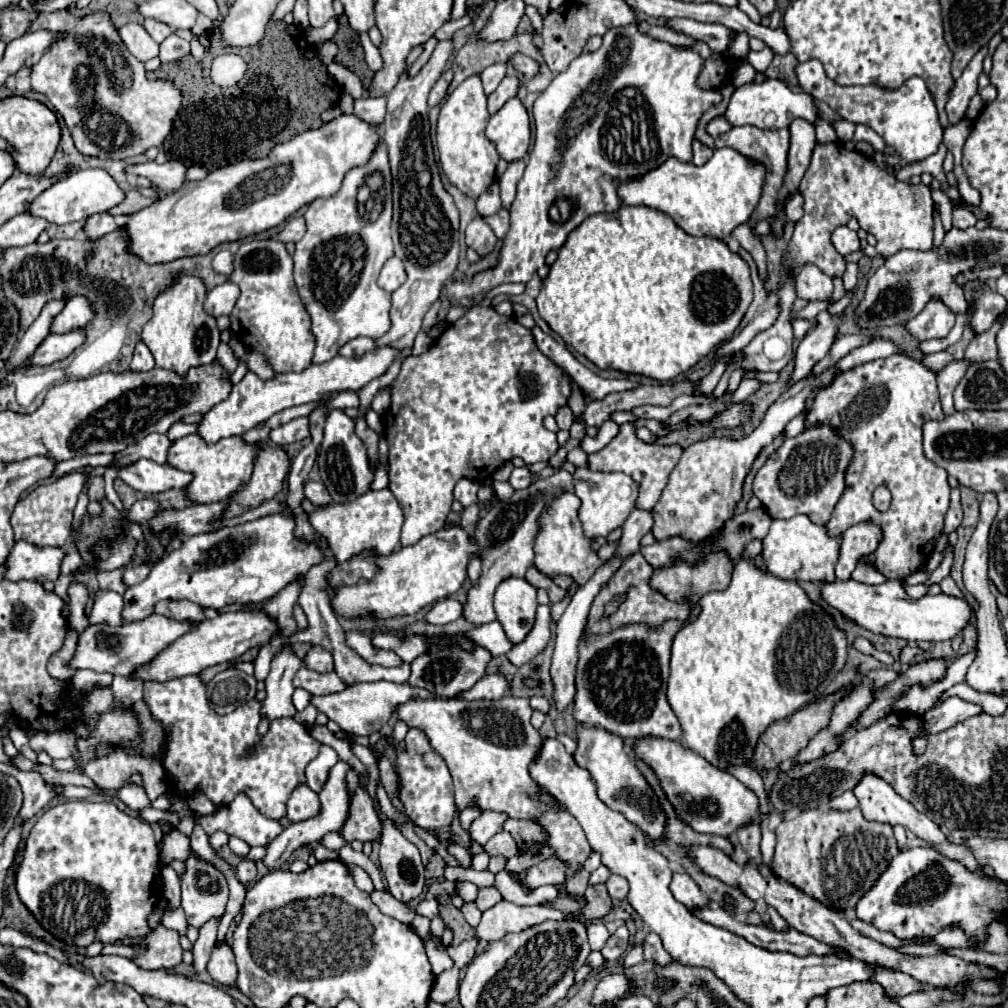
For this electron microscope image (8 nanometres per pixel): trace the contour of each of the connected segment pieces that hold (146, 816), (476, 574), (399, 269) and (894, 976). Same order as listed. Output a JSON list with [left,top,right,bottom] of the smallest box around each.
[[138,806,178,824],[468,556,482,584],[378,256,406,292],[872,968,924,996]]

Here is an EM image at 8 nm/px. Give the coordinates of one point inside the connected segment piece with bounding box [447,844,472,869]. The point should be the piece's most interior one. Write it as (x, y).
(461, 854)

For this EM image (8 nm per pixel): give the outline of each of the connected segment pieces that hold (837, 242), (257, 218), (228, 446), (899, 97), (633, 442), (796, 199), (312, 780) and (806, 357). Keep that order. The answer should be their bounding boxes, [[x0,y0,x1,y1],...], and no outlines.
[[832,226,860,256],[124,114,378,264],[168,434,260,504],[796,60,942,174],[588,422,682,510],[786,192,804,222],[306,746,338,792],[790,312,840,386]]

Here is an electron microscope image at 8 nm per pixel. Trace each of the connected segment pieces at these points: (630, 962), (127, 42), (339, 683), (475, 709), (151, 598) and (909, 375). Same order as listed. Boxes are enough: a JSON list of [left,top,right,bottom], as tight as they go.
[[624,944,644,968],[118,22,158,62],[294,666,346,696],[398,696,590,880],[122,514,324,624],[806,354,950,580]]

